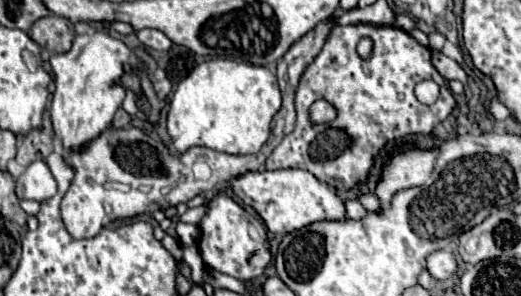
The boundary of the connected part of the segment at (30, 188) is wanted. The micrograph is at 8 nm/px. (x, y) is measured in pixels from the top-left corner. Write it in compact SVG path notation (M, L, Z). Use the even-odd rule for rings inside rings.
M38 159L26 167L26 171L16 179L16 195L20 199L44 201L54 197L56 181L44 159Z

